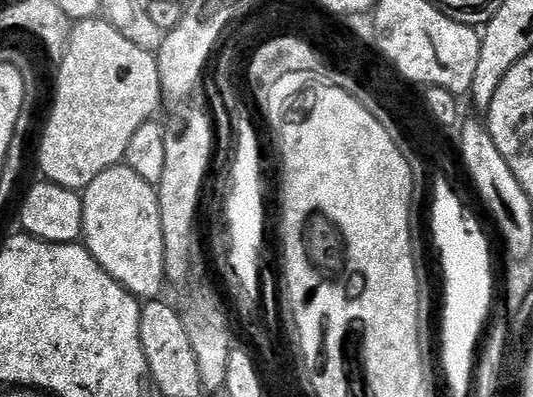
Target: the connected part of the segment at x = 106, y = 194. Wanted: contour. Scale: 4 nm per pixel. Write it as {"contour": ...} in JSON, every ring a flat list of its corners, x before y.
{"contour":[[120,164,101,172,82,191,82,245,126,290,140,300,155,300,167,282,165,236,161,232,159,192,152,183,141,180,133,168]]}

